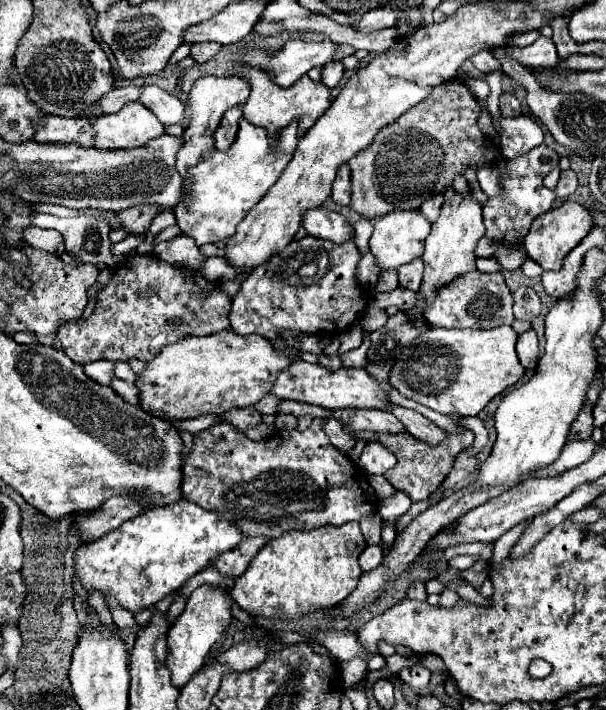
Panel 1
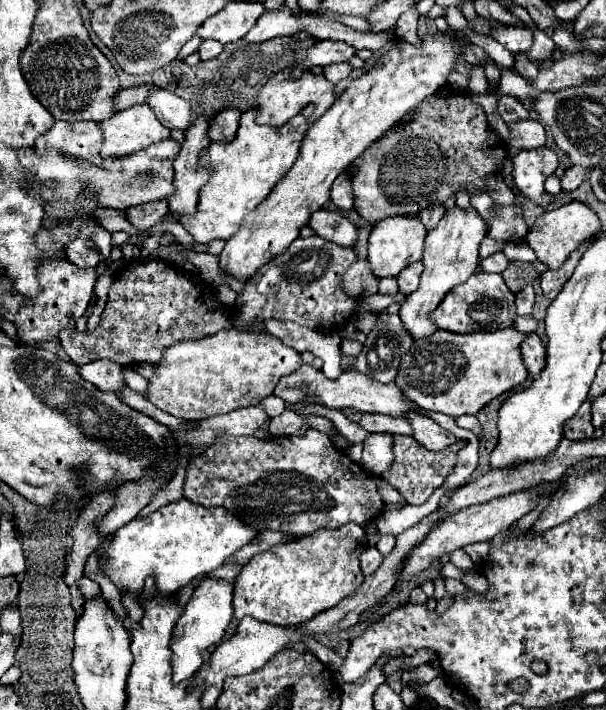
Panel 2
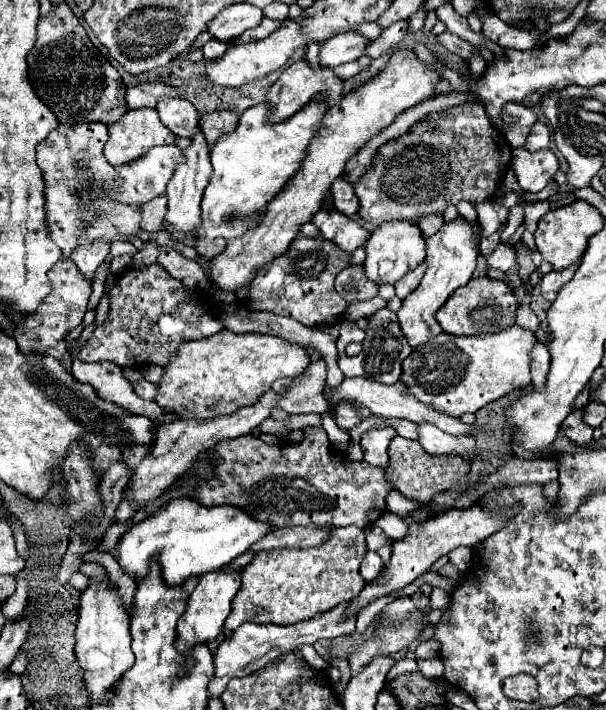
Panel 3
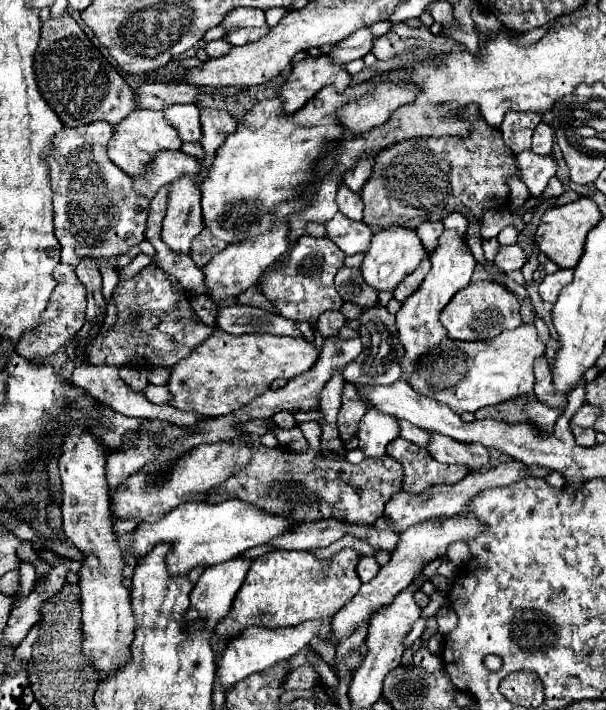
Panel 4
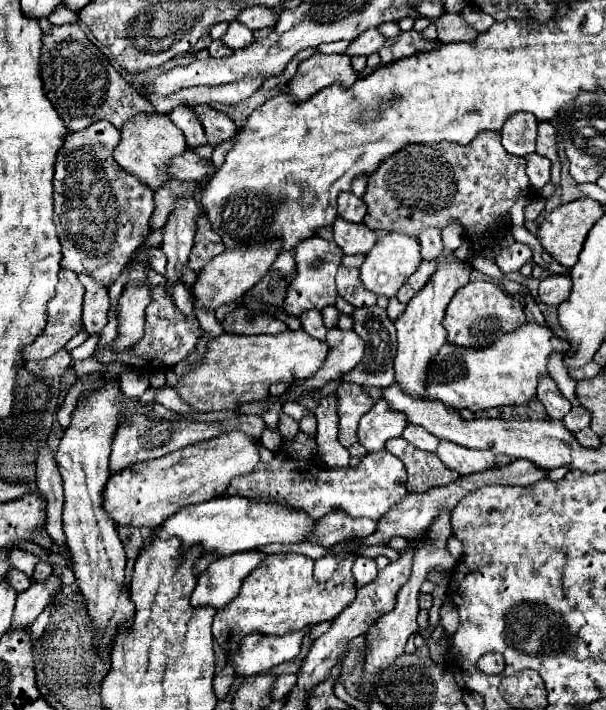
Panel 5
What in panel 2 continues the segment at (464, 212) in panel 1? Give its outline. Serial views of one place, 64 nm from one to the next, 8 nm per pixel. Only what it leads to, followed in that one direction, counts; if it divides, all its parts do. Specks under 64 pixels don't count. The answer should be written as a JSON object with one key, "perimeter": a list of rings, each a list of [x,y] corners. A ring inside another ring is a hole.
{"perimeter":[[[452,206],[446,208],[444,218],[436,224],[436,228],[432,232],[428,232],[426,236],[426,250],[424,250],[424,272],[422,272],[422,280],[416,292],[412,292],[408,296],[408,300],[402,304],[400,308],[400,318],[406,326],[406,330],[414,336],[430,336],[432,332],[436,332],[436,324],[432,324],[428,320],[428,314],[440,304],[440,300],[448,294],[450,288],[466,282],[478,268],[478,246],[482,242],[482,238],[486,236],[486,222],[482,220],[482,216],[478,214],[478,210],[474,206],[468,208],[460,208],[460,206]]]}

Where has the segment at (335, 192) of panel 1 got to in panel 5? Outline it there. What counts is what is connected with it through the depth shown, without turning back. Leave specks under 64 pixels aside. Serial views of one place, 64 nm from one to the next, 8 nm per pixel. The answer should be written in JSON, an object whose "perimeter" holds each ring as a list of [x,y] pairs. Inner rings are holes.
{"perimeter":[[[342,192],[338,196],[338,216],[350,222],[362,222],[366,214],[366,204],[362,202],[362,198],[354,196],[352,192]]]}

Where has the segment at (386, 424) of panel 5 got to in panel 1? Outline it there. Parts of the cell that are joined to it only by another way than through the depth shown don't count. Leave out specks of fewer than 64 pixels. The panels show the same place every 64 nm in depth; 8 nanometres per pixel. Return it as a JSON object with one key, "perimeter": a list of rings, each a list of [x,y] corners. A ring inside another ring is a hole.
{"perimeter":[[[368,442],[368,446],[360,456],[360,466],[368,474],[384,474],[390,468],[394,468],[394,464],[396,464],[396,456],[388,452],[380,442]]]}

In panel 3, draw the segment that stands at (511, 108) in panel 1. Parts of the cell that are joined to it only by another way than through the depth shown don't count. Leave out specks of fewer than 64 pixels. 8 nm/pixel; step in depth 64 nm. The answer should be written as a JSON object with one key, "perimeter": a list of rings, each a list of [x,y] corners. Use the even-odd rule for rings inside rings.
{"perimeter":[[[508,102],[502,108],[502,120],[504,120],[504,136],[510,142],[512,148],[520,148],[524,144],[524,138],[530,130],[530,124],[536,122],[536,114],[516,102]]]}

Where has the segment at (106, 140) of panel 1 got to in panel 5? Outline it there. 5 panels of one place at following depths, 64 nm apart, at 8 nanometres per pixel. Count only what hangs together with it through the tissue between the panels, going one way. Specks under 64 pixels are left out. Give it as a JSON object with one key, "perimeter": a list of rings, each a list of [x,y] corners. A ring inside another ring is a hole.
{"perimeter":[[[136,114],[120,130],[120,142],[114,148],[114,160],[128,174],[134,174],[140,182],[156,190],[164,182],[168,182],[168,174],[166,174],[168,160],[176,154],[182,154],[184,150],[186,150],[184,136],[166,114]]]}

